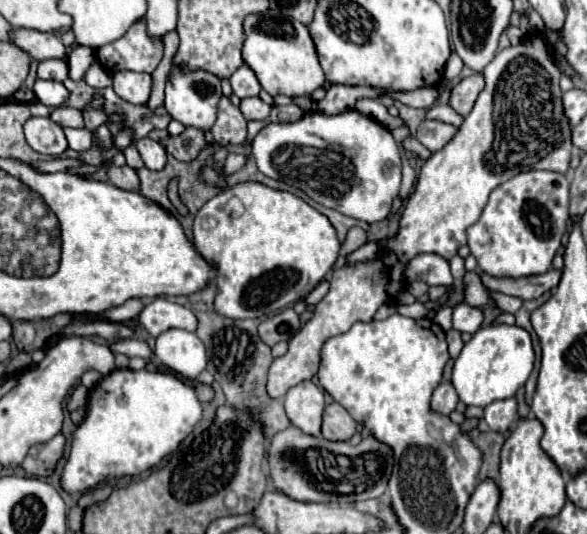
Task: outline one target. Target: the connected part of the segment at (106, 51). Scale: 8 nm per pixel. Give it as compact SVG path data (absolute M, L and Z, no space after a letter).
M143 19L133 23L121 39L97 49L97 59L107 69L107 73L117 73L123 69L153 73L161 57L163 41L147 37Z

